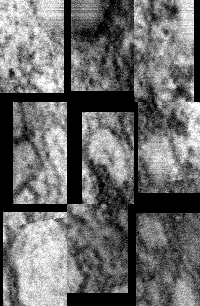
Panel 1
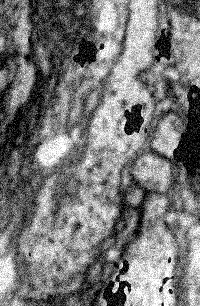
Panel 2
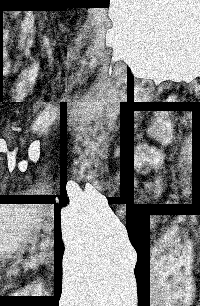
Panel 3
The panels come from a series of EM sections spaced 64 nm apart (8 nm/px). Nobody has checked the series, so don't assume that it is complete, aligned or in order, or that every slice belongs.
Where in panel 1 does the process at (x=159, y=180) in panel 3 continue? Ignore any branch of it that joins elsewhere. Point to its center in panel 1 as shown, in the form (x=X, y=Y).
(x=50, y=284)

